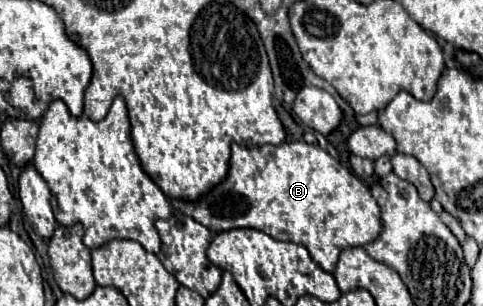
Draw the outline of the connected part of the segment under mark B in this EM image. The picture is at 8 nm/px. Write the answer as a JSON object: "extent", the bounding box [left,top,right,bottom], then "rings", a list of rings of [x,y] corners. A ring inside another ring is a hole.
{"extent":[172,141,382,273],"rings":[[[306,141],[262,145],[254,149],[246,149],[232,143],[228,177],[210,193],[206,193],[200,201],[172,201],[172,205],[182,213],[194,217],[198,223],[202,223],[214,233],[238,227],[252,227],[268,233],[274,239],[300,243],[308,249],[310,257],[328,273],[334,271],[340,251],[344,251],[346,247],[360,247],[372,243],[372,239],[376,239],[376,235],[380,235],[382,231],[380,207],[370,195],[370,189],[362,185],[360,179],[356,179],[344,165],[340,165],[340,161],[330,157],[322,147],[308,145]]]}

